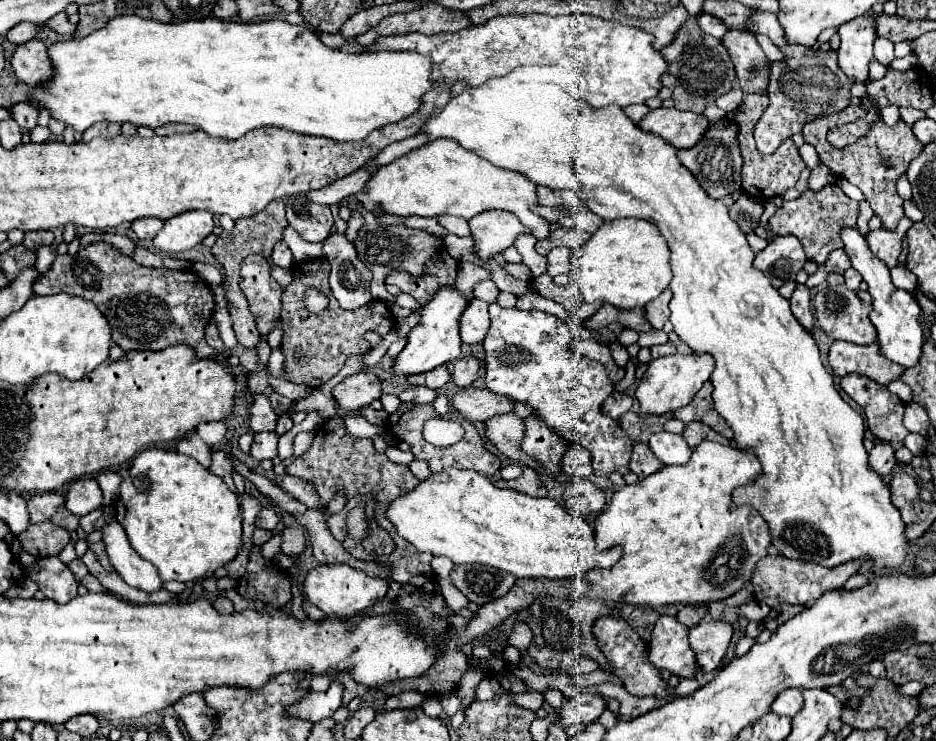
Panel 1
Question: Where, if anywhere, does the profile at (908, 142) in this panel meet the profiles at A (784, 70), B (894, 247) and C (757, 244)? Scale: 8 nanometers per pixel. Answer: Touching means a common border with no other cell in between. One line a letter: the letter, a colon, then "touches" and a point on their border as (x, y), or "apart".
A: touches (824, 116)
B: touches (896, 226)
C: apart

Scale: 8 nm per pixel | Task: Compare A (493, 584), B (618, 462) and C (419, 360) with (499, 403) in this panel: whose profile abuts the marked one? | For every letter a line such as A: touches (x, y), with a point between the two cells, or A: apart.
A: apart
B: touches (500, 394)
C: apart

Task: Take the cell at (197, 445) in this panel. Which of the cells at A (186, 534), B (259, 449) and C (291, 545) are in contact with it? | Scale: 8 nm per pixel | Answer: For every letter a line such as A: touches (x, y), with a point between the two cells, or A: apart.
A: touches (191, 458)
B: apart
C: apart

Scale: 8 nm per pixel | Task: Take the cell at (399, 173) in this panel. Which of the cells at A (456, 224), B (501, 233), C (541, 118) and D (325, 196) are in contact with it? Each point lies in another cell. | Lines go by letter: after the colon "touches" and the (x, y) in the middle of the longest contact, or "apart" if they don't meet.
A: touches (452, 215)
B: touches (503, 210)
C: touches (485, 158)
D: touches (362, 188)

